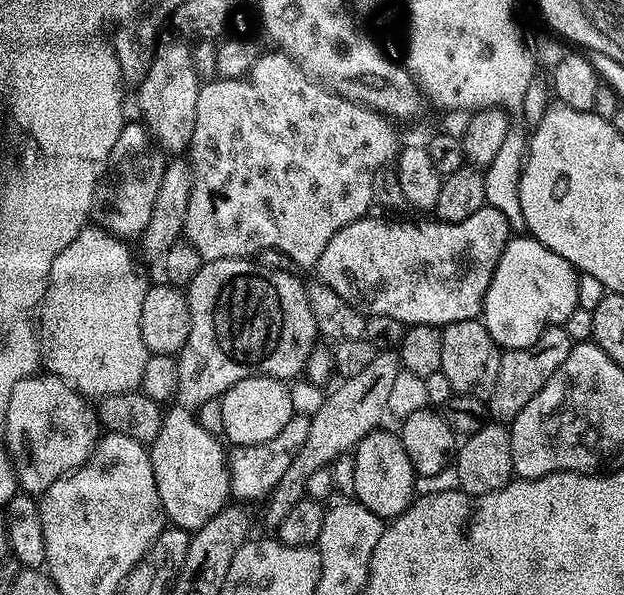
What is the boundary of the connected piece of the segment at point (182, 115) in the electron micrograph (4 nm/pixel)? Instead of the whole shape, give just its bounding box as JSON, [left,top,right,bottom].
[137,47,201,154]

